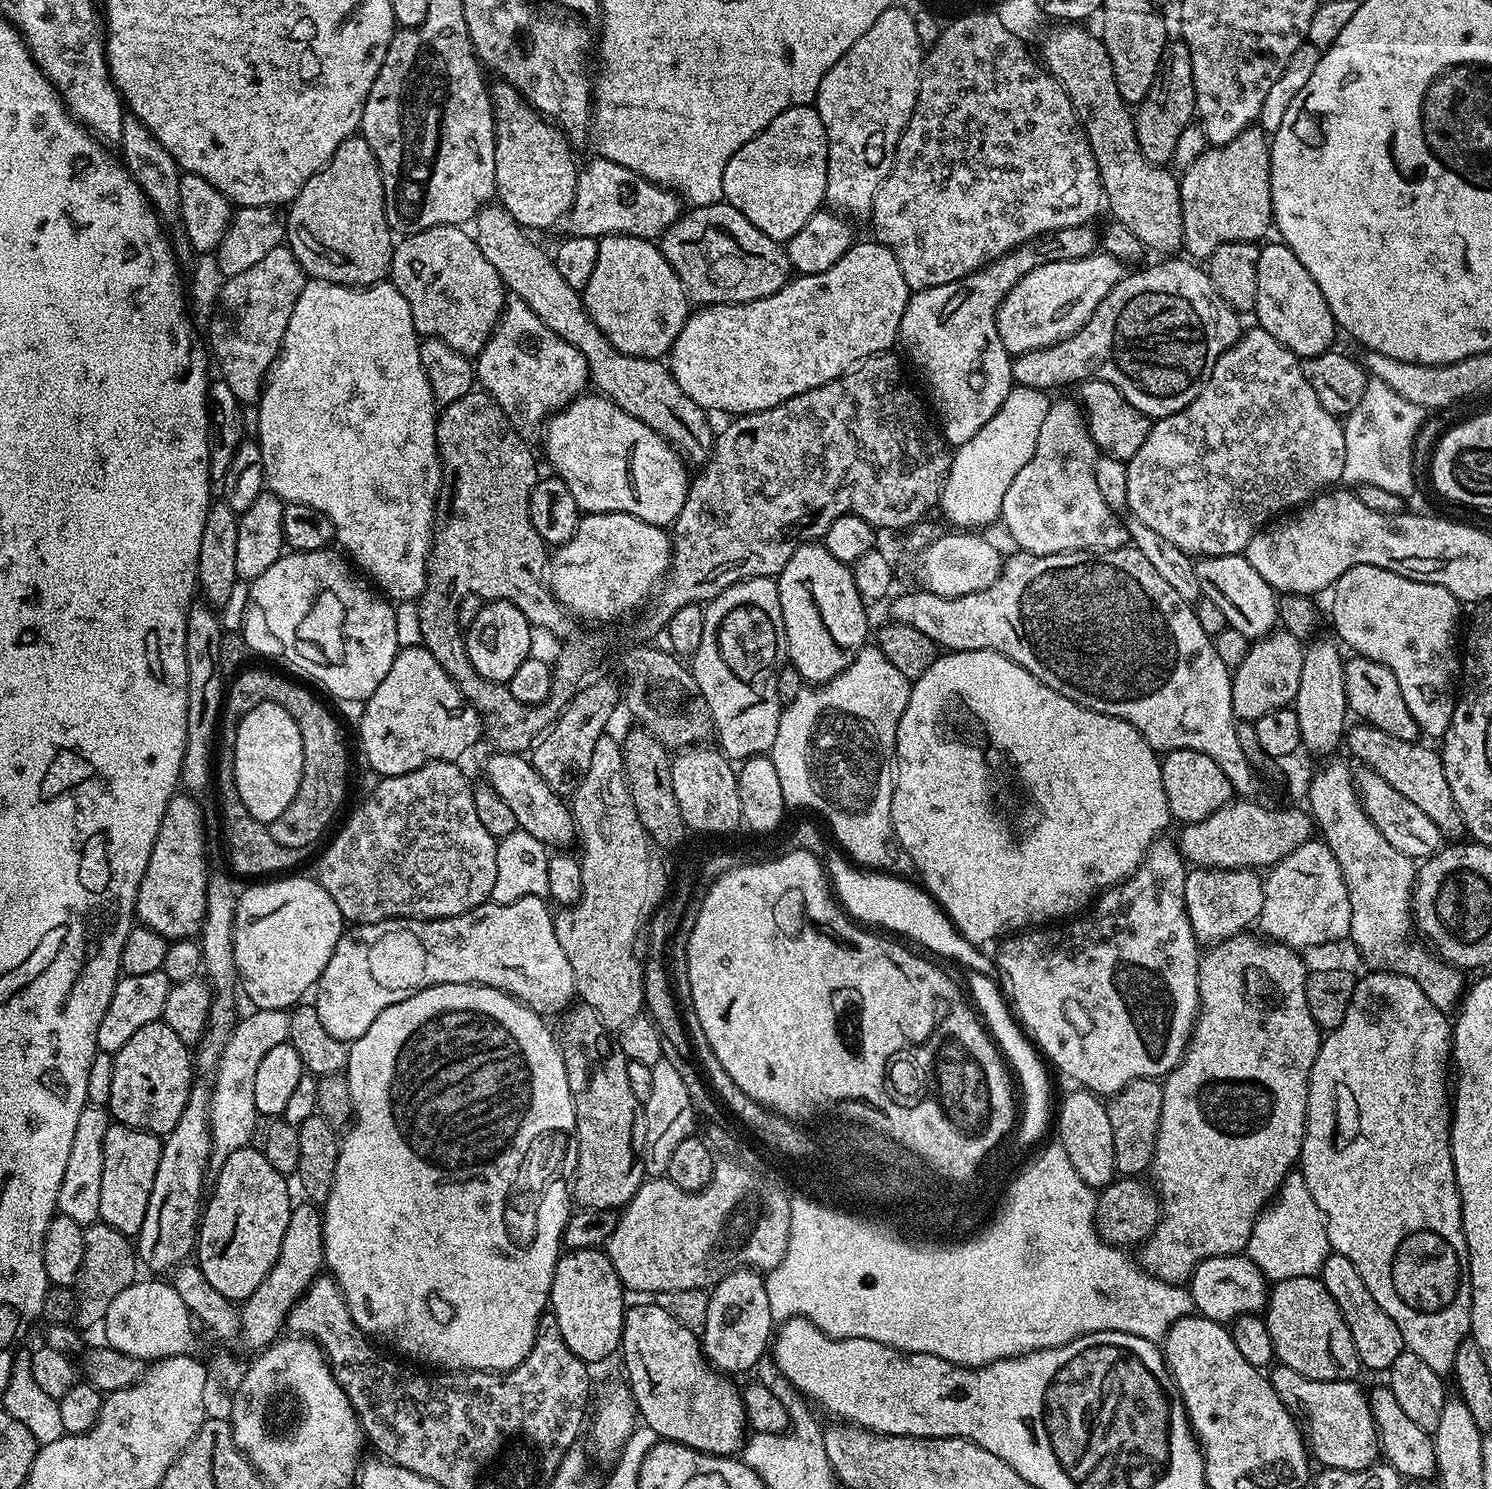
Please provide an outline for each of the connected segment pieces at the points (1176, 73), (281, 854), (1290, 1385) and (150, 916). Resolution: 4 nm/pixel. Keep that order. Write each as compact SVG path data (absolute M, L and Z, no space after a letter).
M1172 40L1164 48L1163 58L1160 63L1160 69L1156 74L1155 82L1152 83L1146 98L1134 112L1136 137L1138 138L1138 146L1142 150L1142 154L1146 154L1146 158L1150 162L1167 165L1174 154L1174 146L1178 146L1178 137L1182 134L1182 130L1186 130L1188 124L1193 123L1195 116L1196 91L1193 86L1193 67L1190 64L1189 50L1183 44L1183 41Z
M230 747L219 751L218 759L214 764L214 780L220 783L220 816L224 819L224 844L228 847L228 860L232 863L231 871L237 877L252 876L248 878L272 878L277 874L288 874L299 862L302 856L301 849L291 848L290 846L278 846L274 838L270 838L268 825L258 822L242 806L242 798L238 798L238 786L234 782L234 750Z
M1282 1363L1271 1369L1270 1379L1286 1410L1302 1425L1315 1463L1317 1460L1324 1468L1347 1472L1366 1470L1377 1463L1380 1440L1376 1437L1376 1423L1372 1421L1365 1389L1360 1389L1359 1383L1351 1380L1311 1380Z
M177 794L166 806L166 814L158 826L158 838L150 850L150 862L146 862L146 874L138 886L136 915L145 928L162 934L169 940L187 940L195 937L204 925L206 914L206 886L210 869L208 869L208 836L204 833L204 812L195 795Z

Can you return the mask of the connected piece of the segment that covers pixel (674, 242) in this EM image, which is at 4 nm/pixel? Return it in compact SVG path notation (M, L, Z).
M701 204L688 211L666 229L658 245L697 305L745 304L766 298L788 283L794 269L785 245L762 234L734 205Z

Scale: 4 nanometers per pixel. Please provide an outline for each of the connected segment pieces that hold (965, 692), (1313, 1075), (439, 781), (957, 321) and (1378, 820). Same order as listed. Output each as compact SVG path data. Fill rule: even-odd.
M987 648L986 650L966 650L965 652L945 651L937 655L934 663L914 681L911 681L912 693L908 699L906 710L898 722L896 731L896 755L894 767L896 769L896 785L892 795L892 825L896 831L898 842L910 854L912 867L924 881L923 887L931 893L933 899L944 909L945 914L956 925L956 929L968 940L977 946L984 946L987 940L999 941L1005 934L1015 933L1017 930L1028 930L1033 926L1044 926L1049 922L1056 922L1059 916L1071 917L1081 910L1087 909L1101 892L1121 883L1133 870L1139 868L1140 861L1152 847L1153 840L1161 835L1160 832L1167 824L1173 823L1170 806L1166 802L1166 790L1162 786L1161 757L1155 748L1151 748L1146 738L1137 728L1130 726L1130 722L1095 712L1076 704L1070 698L1050 690L1034 674L1030 674L1022 666L1018 666L1010 658L1000 652ZM962 703L970 710L973 721L986 726L989 742L1004 755L1000 768L988 764L983 752L978 748L971 748L971 743L947 743L945 735L939 732L939 720L944 717L950 704ZM1032 788L1038 798L1038 824L1032 834L1030 828L1030 798ZM988 802L1000 802L992 806L994 812L1010 812L1006 818L1018 818L1020 822L1014 824L1016 828L1008 834L1002 824L990 814Z
M1372 970L1367 974L1369 976L1361 975L1357 979L1356 989L1350 998L1350 1006L1346 1010L1346 1018L1342 1018L1340 1025L1337 1028L1331 1029L1321 1039L1318 1058L1314 1058L1314 1066L1310 1070L1310 1078L1308 1079L1308 1121L1304 1127L1304 1141L1300 1151L1298 1171L1304 1176L1310 1194L1313 1195L1314 1200L1318 1204L1318 1209L1324 1215L1325 1230L1329 1236L1331 1251L1342 1254L1342 1258L1350 1258L1350 1262L1354 1262L1358 1274L1362 1274L1362 1282L1366 1282L1366 1290L1370 1290L1370 1294L1374 1294L1374 1302L1378 1302L1378 1306L1382 1306L1382 1310L1386 1310L1386 1314L1390 1314L1390 1318L1394 1318L1394 1326L1398 1326L1398 1330L1402 1330L1405 1349L1418 1354L1418 1358L1422 1358L1422 1362L1426 1362L1426 1366L1430 1366L1430 1370L1441 1374L1448 1374L1451 1373L1454 1366L1454 1358L1458 1354L1458 1346L1462 1341L1469 1339L1472 1331L1472 1287L1470 1286L1470 1270L1468 1269L1468 1251L1466 1250L1466 1238L1462 1230L1462 1206L1460 1205L1460 1195L1456 1189L1456 1171L1452 1161L1451 1146L1452 1101L1450 1099L1450 1061L1452 1059L1452 1024L1449 1017L1445 1013L1440 1012L1438 1006L1434 1006L1434 1002L1430 1002L1430 998L1426 998L1426 994L1422 994L1422 986L1418 986L1418 982L1414 982L1414 978L1406 978L1397 972L1382 972L1379 970Z
M432 760L423 764L418 770L401 776L385 776L379 781L380 785L357 806L352 812L352 817L340 828L340 833L328 844L328 849L320 856L320 884L338 902L338 910L342 910L345 921L352 924L369 924L370 922L382 922L389 920L391 916L411 916L417 920L437 920L447 916L466 914L478 906L489 903L492 900L494 890L494 878L498 878L498 858L496 857L497 837L482 826L478 818L478 810L474 806L473 785L468 785L464 772L459 763L451 760Z
M1091 223L1066 226L1057 232L1035 236L966 278L909 295L899 339L902 344L904 340L909 358L920 367L928 383L931 407L934 412L936 407L939 427L949 445L970 442L998 414L998 406L1006 402L1006 394L1014 387L1013 357L1002 346L996 325L996 311L1006 294L1038 266L1091 256L1098 248L1098 232L1092 227Z
M1360 766L1355 769L1354 783L1356 794L1360 797L1360 804L1366 810L1370 822L1374 822L1374 826L1382 830L1386 842L1390 842L1394 850L1402 850L1402 854L1413 858L1427 858L1433 852L1440 851L1442 834L1438 826L1430 822L1430 818L1426 818L1426 814L1422 814L1422 810L1418 810L1414 802L1402 798L1402 794L1398 794L1398 790L1394 790L1394 786L1386 782L1386 778L1382 778L1372 768Z

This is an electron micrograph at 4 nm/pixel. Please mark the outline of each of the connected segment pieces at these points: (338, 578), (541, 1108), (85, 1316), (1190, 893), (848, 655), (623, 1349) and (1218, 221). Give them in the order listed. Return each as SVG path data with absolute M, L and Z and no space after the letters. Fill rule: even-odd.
M331 547L323 548L322 550L310 550L309 552L293 552L288 550L274 562L274 566L269 566L265 572L258 574L258 578L251 581L248 588L248 600L242 636L244 636L245 642L258 655L273 656L276 660L284 659L290 667L297 668L298 671L305 672L308 676L313 676L326 691L333 692L338 699L363 702L371 698L374 690L378 690L378 685L381 684L382 678L386 678L386 674L390 674L390 666L394 666L394 658L401 649L398 642L396 609L339 551L336 551L337 553L332 551Z
M443 984L430 986L414 994L414 998L406 998L406 1002L382 1010L382 1014L374 1018L370 1030L366 1030L362 1038L351 1041L348 1048L346 1075L350 1082L350 1098L354 1102L354 1119L340 1140L334 1182L322 1205L324 1263L340 1287L350 1318L354 1318L365 1336L381 1345L389 1344L404 1356L413 1356L417 1365L433 1364L436 1370L508 1372L530 1354L538 1322L549 1307L554 1270L562 1255L561 1241L570 1215L570 1200L552 1200L552 1204L528 1200L528 1204L520 1208L520 1220L512 1220L512 1204L504 1208L508 1184L516 1180L516 1168L520 1168L528 1144L540 1136L540 1128L544 1128L544 1132L548 1132L548 1128L576 1128L566 1062L562 1062L553 1029L544 1024L547 1024L545 1017L527 1008L509 992L481 984Z
M97 1222L87 1225L84 1230L86 1254L80 1267L78 1295L80 1306L76 1309L76 1320L84 1324L99 1325L103 1321L106 1310L110 1310L110 1302L122 1294L138 1279L138 1252L133 1241L123 1236L114 1226Z
M1193 867L1186 882L1186 910L1190 926L1201 945L1211 946L1241 935L1247 924L1255 925L1260 918L1264 881L1251 868Z
M809 542L794 550L790 562L786 562L775 582L782 606L782 644L786 652L788 648L791 667L800 675L801 681L812 686L827 684L835 676L841 676L856 653L870 640L868 612L864 609L867 608L866 602L858 594L858 586L854 586L851 567L838 562L838 558L834 558L823 543Z
M655 1302L648 1304L636 1304L627 1309L624 1313L624 1329L622 1330L622 1338L618 1349L619 1355L624 1355L624 1372L626 1383L629 1390L633 1394L633 1400L636 1403L636 1411L642 1424L654 1430L660 1440L675 1440L678 1444L685 1444L699 1452L708 1452L712 1456L731 1456L735 1457L737 1453L743 1449L746 1443L746 1421L744 1419L744 1398L739 1387L735 1388L731 1384L729 1377L723 1372L717 1372L708 1359L704 1357L704 1349L702 1340L697 1333L692 1332L686 1326L682 1326L682 1322L678 1322L678 1318L674 1318L666 1310L662 1310L662 1306L658 1306Z
M1247 128L1221 146L1204 150L1179 177L1184 223L1183 251L1196 260L1209 259L1218 246L1261 241L1271 231L1272 188L1269 186L1270 142L1263 129Z

